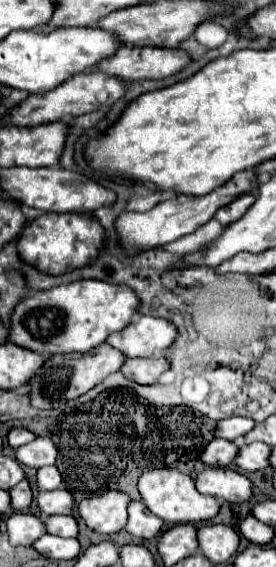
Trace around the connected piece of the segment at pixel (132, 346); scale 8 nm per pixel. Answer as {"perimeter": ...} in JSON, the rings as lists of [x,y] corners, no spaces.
{"perimeter":[[[138,316],[122,332],[114,332],[106,342],[122,350],[128,358],[162,356],[176,342],[178,328],[172,322],[152,316]]]}

